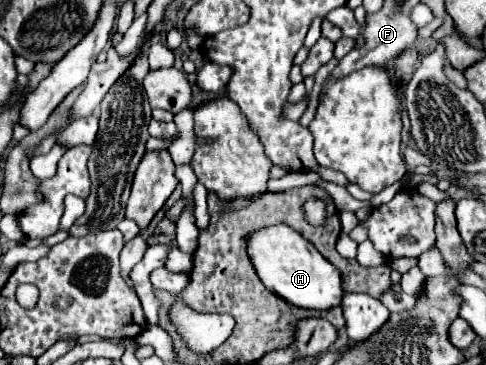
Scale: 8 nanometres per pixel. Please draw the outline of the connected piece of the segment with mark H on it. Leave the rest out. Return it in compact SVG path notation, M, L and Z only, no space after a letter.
M286 224L268 226L254 232L248 240L248 252L264 286L286 302L308 310L330 310L342 304L344 288L338 268L334 268L308 240Z

